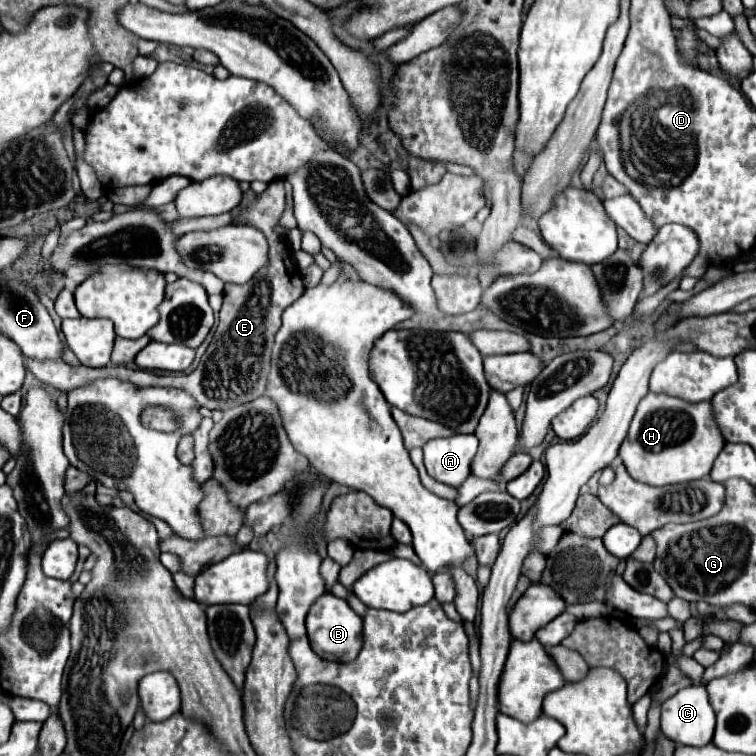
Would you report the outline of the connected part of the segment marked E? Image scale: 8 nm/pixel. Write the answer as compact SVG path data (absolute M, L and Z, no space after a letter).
M283 178L273 180L265 192L261 192L249 206L241 208L235 224L249 224L261 230L269 242L269 264L261 268L249 282L245 284L225 284L225 298L219 312L219 326L207 348L201 364L187 376L187 374L153 374L149 370L139 368L125 368L125 366L103 366L103 368L89 368L89 366L69 366L63 360L35 360L25 358L27 370L43 384L51 384L57 390L73 390L93 382L97 378L119 378L139 386L167 386L187 390L199 406L209 410L227 410L245 402L259 398L265 390L265 380L269 372L269 358L271 346L277 330L281 328L281 314L287 306L291 306L305 291L303 281L297 274L297 268L291 260L289 246L285 238L275 230L285 210L285 188Z

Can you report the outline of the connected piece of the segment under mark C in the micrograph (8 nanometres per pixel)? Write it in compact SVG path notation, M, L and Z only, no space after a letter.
M687 686L675 696L667 698L661 706L661 730L667 738L685 746L705 746L715 732L715 710L711 706L705 686Z

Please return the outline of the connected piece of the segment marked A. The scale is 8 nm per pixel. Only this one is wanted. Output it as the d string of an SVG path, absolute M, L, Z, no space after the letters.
M453 434L449 438L435 438L423 446L425 468L431 478L447 486L459 486L471 474L479 440L475 434Z

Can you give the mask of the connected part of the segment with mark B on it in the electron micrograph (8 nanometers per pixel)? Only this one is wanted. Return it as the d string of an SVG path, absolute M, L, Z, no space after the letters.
M329 592L323 594L319 600L315 600L307 614L307 636L311 648L315 650L315 654L319 654L325 660L335 660L335 662L353 660L363 646L361 628L363 628L361 616L357 616L343 598L337 598Z

